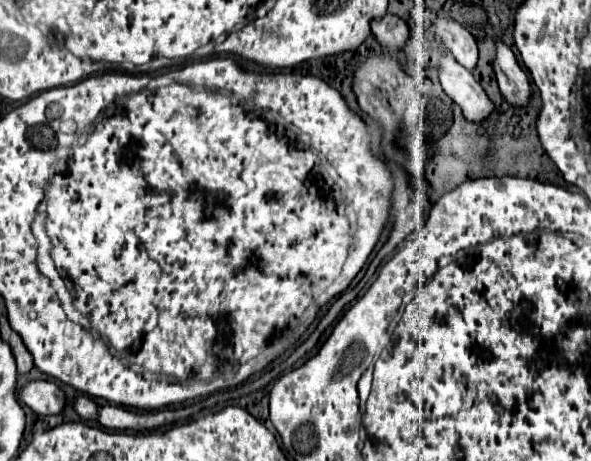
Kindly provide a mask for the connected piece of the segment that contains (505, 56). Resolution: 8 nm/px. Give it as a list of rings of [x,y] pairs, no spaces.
[[[496,38],[494,72],[496,72],[498,86],[500,86],[502,94],[504,94],[504,98],[510,104],[524,106],[528,102],[528,98],[530,98],[530,82],[528,82],[528,76],[518,66],[514,52],[506,44],[502,44],[500,38]]]

